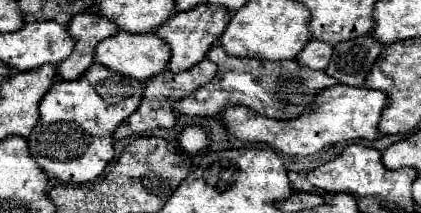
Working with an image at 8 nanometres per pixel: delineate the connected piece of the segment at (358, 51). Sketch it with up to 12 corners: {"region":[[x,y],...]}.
{"region":[[372,36],[334,46],[326,68],[342,84],[364,86],[382,52]]}

